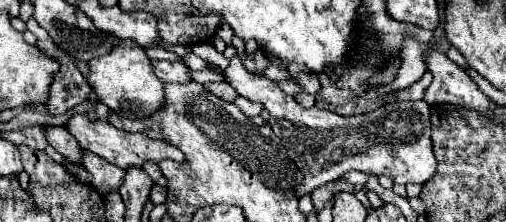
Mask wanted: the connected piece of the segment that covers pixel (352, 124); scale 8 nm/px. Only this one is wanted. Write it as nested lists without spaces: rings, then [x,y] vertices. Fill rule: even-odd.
[[[231,59],[229,67],[221,71],[225,81],[245,99],[261,103],[269,111],[269,125],[281,139],[283,147],[295,159],[303,173],[303,183],[297,187],[297,197],[339,179],[347,171],[361,171],[373,175],[387,175],[393,183],[423,185],[435,175],[437,161],[431,147],[429,105],[425,101],[399,101],[383,105],[371,113],[343,117],[319,107],[303,109],[291,95],[267,77],[251,75],[241,59]]]

